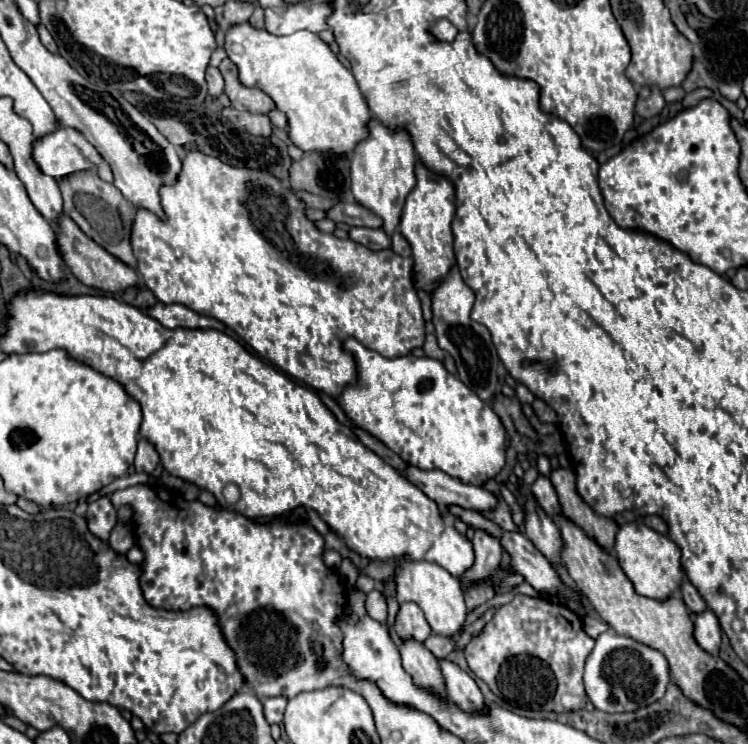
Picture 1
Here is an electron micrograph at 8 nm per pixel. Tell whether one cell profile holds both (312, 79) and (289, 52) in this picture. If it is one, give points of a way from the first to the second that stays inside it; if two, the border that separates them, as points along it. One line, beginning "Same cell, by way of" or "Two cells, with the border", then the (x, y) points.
Same cell, by way of (302, 66)

